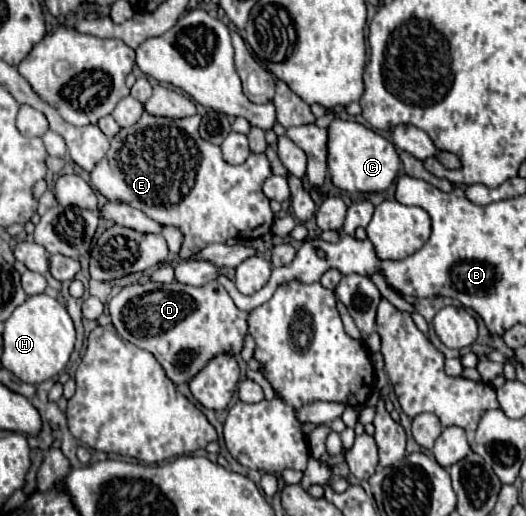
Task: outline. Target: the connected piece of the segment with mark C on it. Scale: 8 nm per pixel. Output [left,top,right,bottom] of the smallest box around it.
[328,119,400,193]

